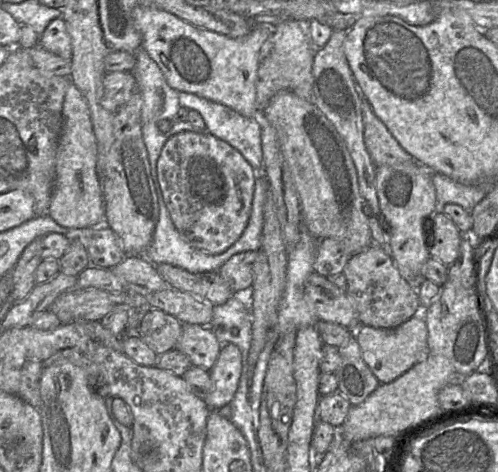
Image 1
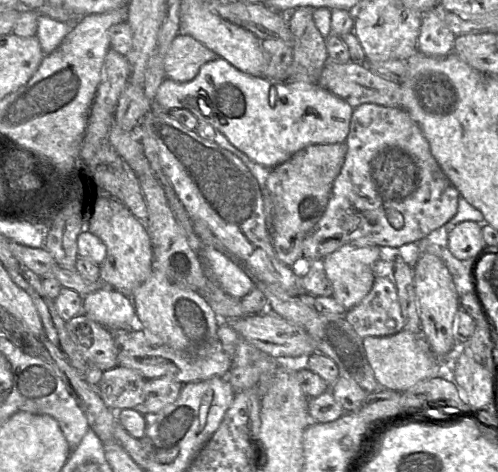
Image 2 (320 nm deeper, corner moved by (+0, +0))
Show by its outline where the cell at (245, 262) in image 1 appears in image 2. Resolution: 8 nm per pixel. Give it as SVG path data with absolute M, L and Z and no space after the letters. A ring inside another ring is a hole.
M372 103L355 107L345 144L345 161L324 214L303 241L303 257L318 262L346 244L376 245L386 254L395 254L407 244L417 244L456 214L460 193L433 157L419 125L403 108ZM386 209L403 215L401 228L391 226Z

